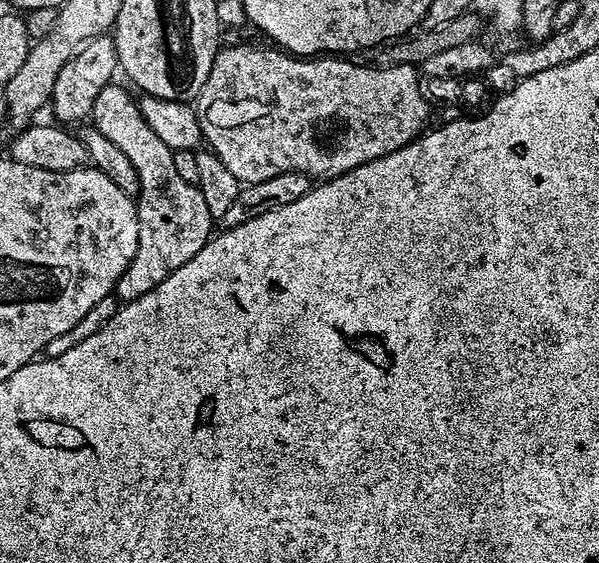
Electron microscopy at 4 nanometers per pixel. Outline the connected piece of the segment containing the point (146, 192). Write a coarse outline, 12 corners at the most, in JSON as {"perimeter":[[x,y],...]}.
{"perimeter":[[128,87],[99,90],[92,127],[135,166],[139,246],[115,289],[143,298],[215,232],[201,189]]}

